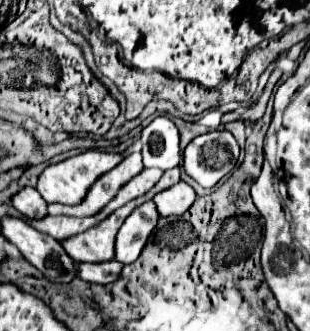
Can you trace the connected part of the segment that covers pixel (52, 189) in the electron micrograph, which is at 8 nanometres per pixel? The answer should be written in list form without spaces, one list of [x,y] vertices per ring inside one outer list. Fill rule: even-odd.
[[[83,151],[79,155],[73,155],[61,163],[53,163],[49,165],[41,175],[39,175],[39,181],[37,181],[37,191],[41,193],[41,197],[47,201],[47,203],[67,203],[67,205],[75,205],[79,203],[87,189],[103,175],[107,173],[109,169],[113,169],[119,161],[123,159],[123,155],[119,153],[99,153],[99,151]]]

